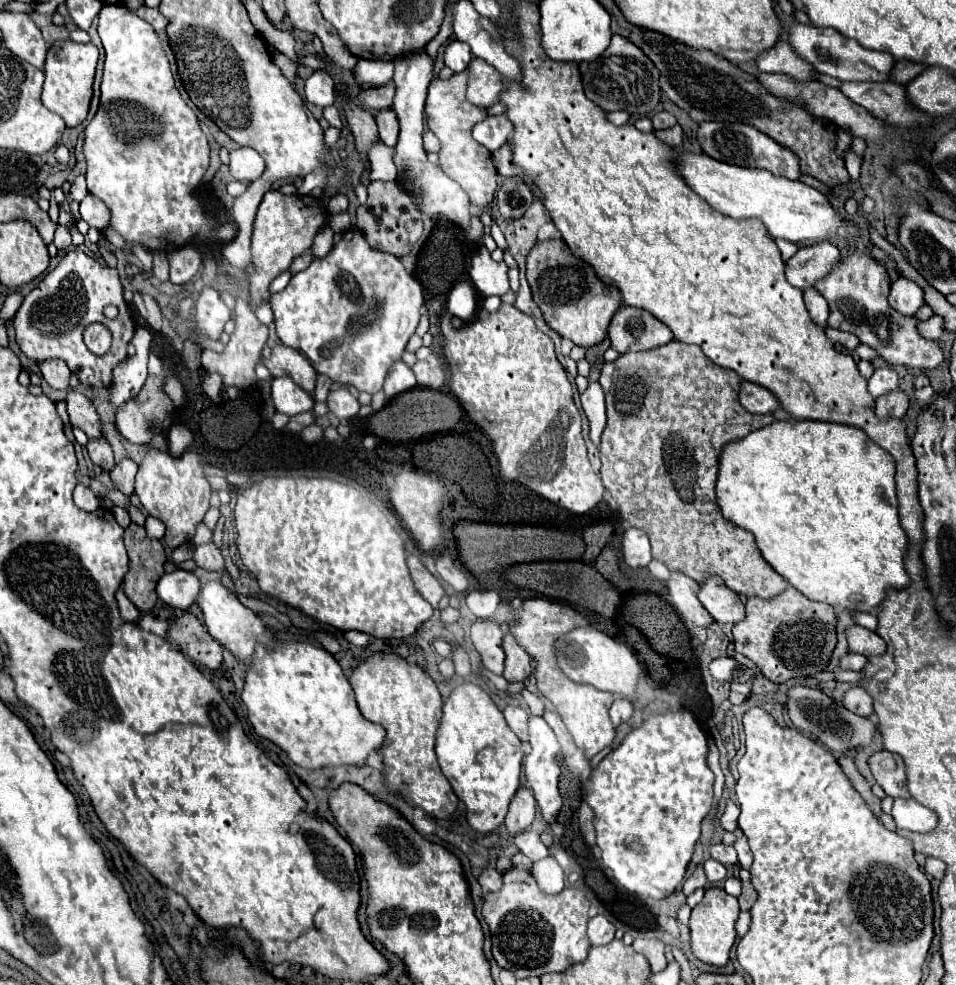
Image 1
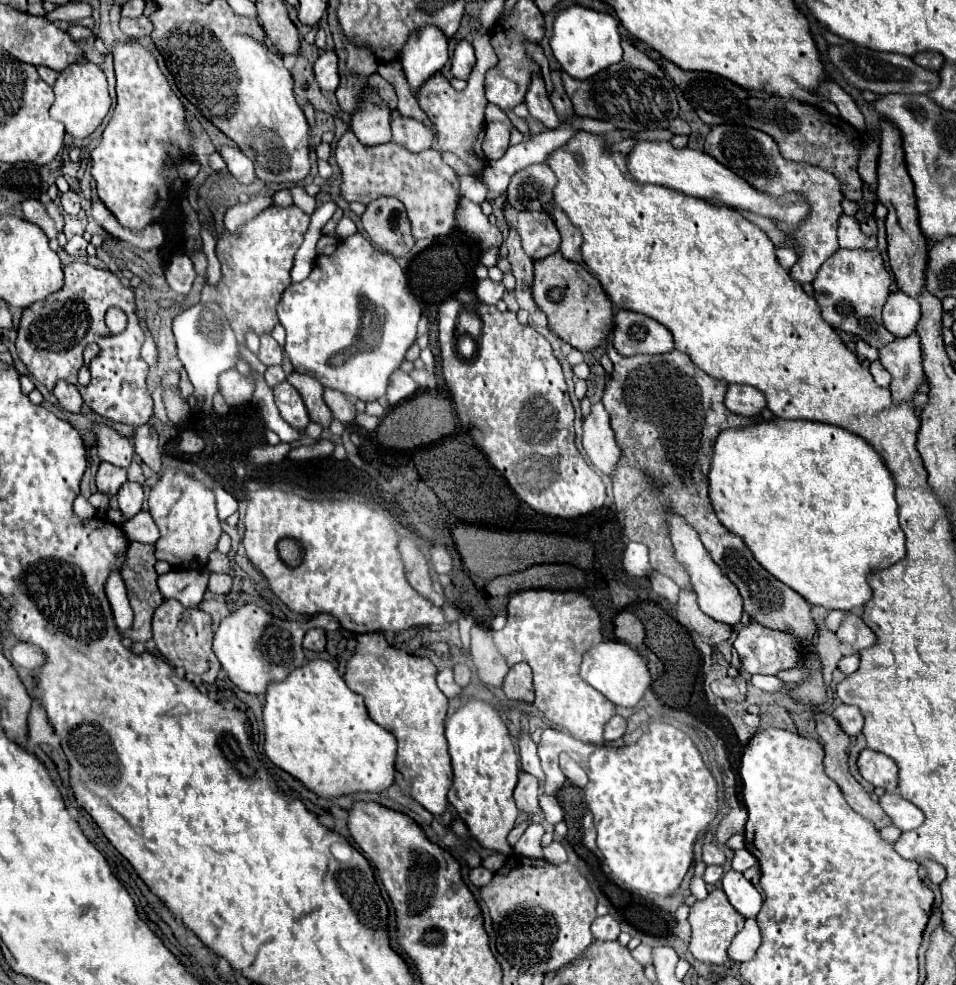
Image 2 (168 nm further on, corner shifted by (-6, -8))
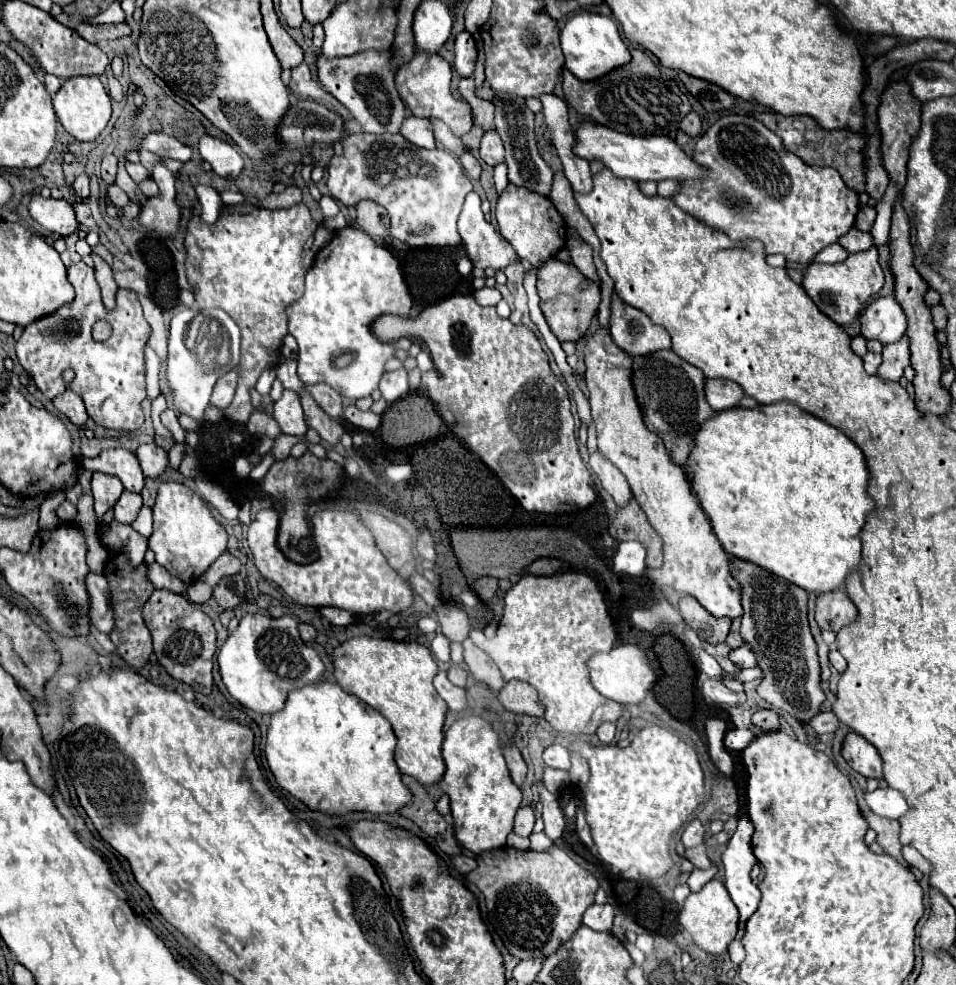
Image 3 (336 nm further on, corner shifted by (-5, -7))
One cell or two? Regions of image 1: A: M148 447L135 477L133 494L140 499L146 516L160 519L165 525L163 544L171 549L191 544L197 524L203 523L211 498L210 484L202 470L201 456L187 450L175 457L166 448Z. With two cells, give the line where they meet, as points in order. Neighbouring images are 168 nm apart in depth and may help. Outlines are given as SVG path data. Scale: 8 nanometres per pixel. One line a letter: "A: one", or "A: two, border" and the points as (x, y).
A: one

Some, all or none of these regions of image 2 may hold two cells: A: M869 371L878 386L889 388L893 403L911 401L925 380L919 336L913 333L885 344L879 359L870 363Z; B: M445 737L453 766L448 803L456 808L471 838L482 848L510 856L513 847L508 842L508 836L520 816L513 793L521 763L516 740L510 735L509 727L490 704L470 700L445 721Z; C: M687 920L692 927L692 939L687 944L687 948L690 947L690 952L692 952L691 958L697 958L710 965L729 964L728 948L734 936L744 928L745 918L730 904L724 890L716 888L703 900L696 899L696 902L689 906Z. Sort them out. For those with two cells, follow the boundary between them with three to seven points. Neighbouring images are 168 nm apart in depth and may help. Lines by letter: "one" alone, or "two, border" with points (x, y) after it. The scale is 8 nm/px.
A: two, border (879, 359), (881, 365), (890, 374), (889, 387)
B: one
C: one

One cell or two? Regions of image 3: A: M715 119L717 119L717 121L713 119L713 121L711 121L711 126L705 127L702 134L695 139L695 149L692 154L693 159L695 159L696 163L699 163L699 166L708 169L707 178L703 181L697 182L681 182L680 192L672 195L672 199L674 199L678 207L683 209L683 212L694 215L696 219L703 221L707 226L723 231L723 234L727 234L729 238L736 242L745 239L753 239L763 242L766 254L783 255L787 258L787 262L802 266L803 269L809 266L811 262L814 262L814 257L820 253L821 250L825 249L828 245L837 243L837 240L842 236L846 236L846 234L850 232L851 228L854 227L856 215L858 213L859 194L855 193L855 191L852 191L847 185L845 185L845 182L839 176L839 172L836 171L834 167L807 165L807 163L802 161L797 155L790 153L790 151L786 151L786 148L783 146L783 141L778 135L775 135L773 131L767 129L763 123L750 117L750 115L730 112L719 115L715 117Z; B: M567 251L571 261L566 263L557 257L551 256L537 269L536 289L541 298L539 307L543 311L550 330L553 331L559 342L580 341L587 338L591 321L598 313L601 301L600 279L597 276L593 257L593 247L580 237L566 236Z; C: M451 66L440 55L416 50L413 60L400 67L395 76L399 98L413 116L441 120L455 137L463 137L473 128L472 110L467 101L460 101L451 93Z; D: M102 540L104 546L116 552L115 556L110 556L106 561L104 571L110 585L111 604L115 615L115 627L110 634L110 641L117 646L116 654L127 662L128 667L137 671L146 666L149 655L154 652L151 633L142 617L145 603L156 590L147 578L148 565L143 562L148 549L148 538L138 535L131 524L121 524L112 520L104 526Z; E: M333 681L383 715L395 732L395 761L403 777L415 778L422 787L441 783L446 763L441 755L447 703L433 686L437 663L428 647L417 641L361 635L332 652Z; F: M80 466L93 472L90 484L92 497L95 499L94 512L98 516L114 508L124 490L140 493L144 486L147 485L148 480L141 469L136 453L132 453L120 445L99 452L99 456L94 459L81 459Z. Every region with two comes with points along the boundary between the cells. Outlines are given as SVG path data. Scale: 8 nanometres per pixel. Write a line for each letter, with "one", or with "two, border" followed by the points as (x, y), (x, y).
A: one
B: two, border (569, 263), (573, 264), (588, 278), (599, 282)
C: one
D: two, border (116, 552), (124, 553), (133, 565), (143, 563)
E: one
F: two, border (93, 472), (100, 471), (112, 474), (119, 480), (124, 489)

